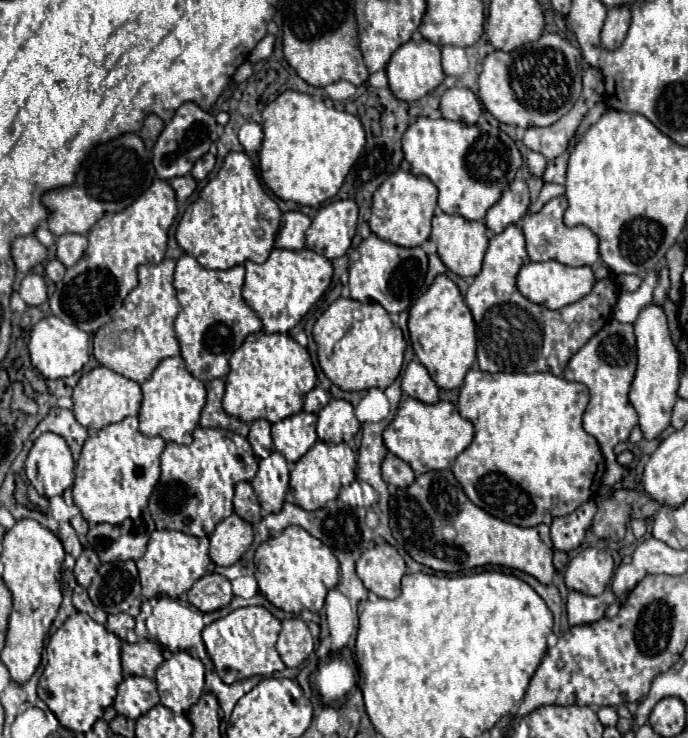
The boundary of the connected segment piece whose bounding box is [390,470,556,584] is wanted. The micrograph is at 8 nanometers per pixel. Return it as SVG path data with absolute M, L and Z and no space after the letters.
M432 470L416 476L408 488L398 488L390 498L390 530L396 542L420 564L458 574L476 566L508 566L550 584L554 576L550 528L538 524L532 528L514 526L494 518L468 500L462 486L450 470Z

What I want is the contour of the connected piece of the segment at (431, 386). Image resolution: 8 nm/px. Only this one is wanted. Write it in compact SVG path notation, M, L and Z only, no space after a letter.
M412 360L406 366L406 372L402 376L402 392L406 392L410 398L426 402L426 404L438 402L438 386L430 378L428 370L418 360Z

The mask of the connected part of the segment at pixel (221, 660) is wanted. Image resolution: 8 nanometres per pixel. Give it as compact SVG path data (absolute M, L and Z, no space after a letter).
M246 606L230 612L226 618L212 622L208 628L204 628L202 638L218 676L226 684L234 684L250 676L268 676L274 672L282 672L286 668L276 652L280 628L280 620L274 618L266 608Z

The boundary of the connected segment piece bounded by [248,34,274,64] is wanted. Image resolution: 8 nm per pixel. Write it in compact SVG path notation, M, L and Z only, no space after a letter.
M266 34L264 40L260 40L260 44L256 44L256 48L250 52L248 60L254 64L254 62L260 62L260 60L266 60L274 50L274 36L272 34Z

